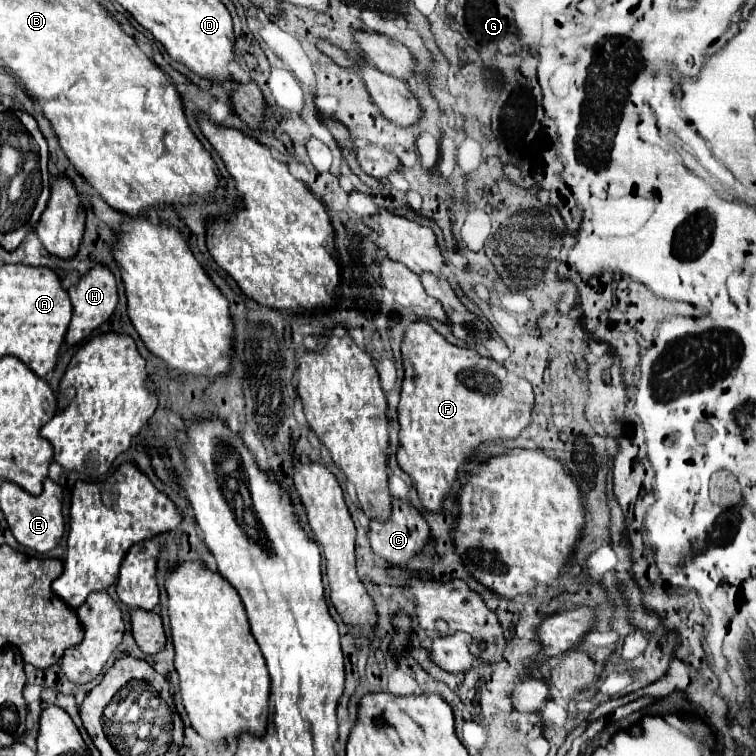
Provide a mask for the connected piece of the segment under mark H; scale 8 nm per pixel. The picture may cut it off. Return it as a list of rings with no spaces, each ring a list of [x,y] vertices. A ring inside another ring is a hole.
[[[96,263],[86,275],[82,275],[82,279],[76,285],[72,285],[68,289],[68,293],[70,293],[72,307],[74,307],[74,317],[72,317],[68,333],[66,333],[66,343],[76,345],[82,339],[86,339],[98,325],[102,325],[104,321],[110,319],[110,315],[114,313],[114,309],[118,305],[118,287],[116,287],[116,279],[114,279],[112,271],[106,265]]]

